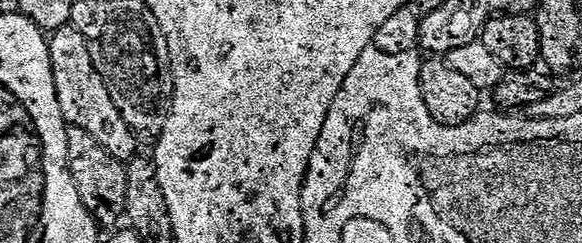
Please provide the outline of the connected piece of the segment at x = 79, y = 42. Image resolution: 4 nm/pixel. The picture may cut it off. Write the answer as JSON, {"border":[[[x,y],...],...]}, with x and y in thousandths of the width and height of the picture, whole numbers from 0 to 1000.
{"border":[[[125,107],[107,111],[86,132],[81,214],[88,239],[91,333],[110,506],[132,531],[146,531],[146,547],[160,564],[167,556],[170,473],[177,473],[177,523],[187,539],[187,514],[206,490],[198,481],[204,453],[201,432],[194,432],[194,407],[187,399],[187,366],[180,366],[180,333],[170,313],[153,235],[153,185],[146,152],[139,152],[139,136]]]}

